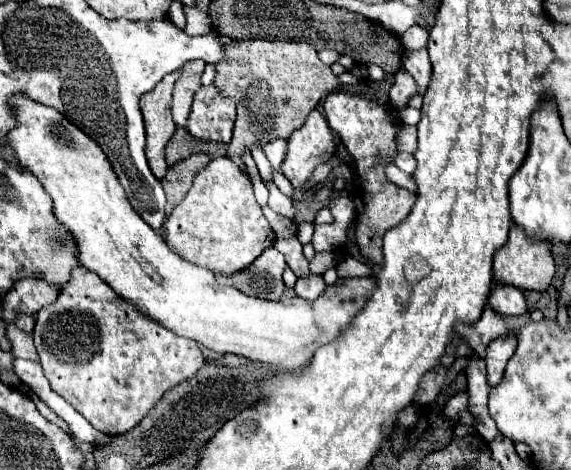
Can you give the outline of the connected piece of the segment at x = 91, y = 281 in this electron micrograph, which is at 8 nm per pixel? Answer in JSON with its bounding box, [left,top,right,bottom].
[33,267,205,437]

